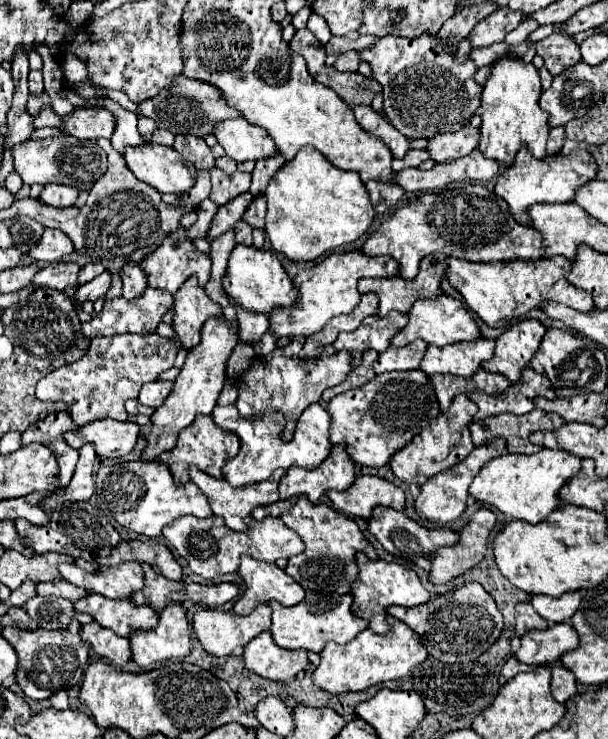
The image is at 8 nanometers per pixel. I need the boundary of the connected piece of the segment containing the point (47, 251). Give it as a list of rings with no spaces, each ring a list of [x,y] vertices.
[[[46,228],[44,234],[40,236],[40,240],[28,250],[28,256],[36,262],[58,262],[64,256],[70,256],[74,252],[72,240],[62,234],[60,230],[54,228]]]

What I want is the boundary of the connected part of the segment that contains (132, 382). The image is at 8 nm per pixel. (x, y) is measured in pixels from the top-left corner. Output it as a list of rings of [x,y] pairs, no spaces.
[[[124,334],[94,338],[84,358],[66,364],[42,378],[36,386],[36,396],[44,402],[60,400],[68,404],[70,416],[78,426],[100,418],[126,420],[128,414],[124,402],[128,398],[138,398],[138,390],[144,382],[156,380],[160,372],[170,368],[170,358],[174,358],[174,350],[176,346],[168,338],[162,338],[158,334]]]

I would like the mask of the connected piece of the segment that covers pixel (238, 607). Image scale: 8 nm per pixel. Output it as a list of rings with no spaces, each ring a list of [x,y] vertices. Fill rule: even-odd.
[[[244,556],[240,558],[238,574],[242,576],[246,588],[232,608],[234,614],[250,614],[256,604],[270,600],[276,600],[282,606],[294,606],[304,596],[302,586],[276,564]]]

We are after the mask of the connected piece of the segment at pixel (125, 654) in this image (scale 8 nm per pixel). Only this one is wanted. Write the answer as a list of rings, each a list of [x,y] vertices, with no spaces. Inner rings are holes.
[[[96,622],[84,624],[80,628],[80,636],[84,638],[84,642],[90,644],[94,654],[120,668],[132,658],[128,638],[112,634],[112,630],[104,630],[102,626],[96,626]]]

